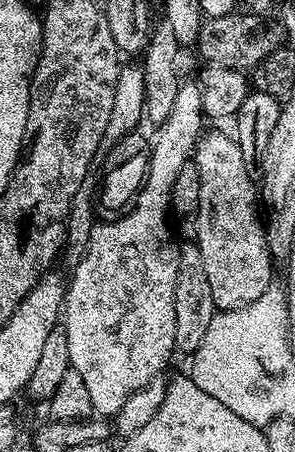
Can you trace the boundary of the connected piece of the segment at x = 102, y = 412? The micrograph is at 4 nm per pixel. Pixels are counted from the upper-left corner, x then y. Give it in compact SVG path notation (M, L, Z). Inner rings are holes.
M178 83L175 94L175 106L167 114L167 122L156 129L157 137L151 140L149 150L148 176L135 203L118 220L109 220L106 224L94 223L91 238L83 258L72 269L73 277L68 277L63 305L63 327L67 334L70 350L69 367L79 370L83 382L87 385L94 413L101 418L116 417L117 412L135 394L151 382L151 378L162 375L169 355L177 348L175 338L175 278L179 270L179 244L173 241L173 232L169 229L171 209L169 195L171 186L175 186L175 177L185 164L190 163L199 137L202 135L203 98L200 83Z

